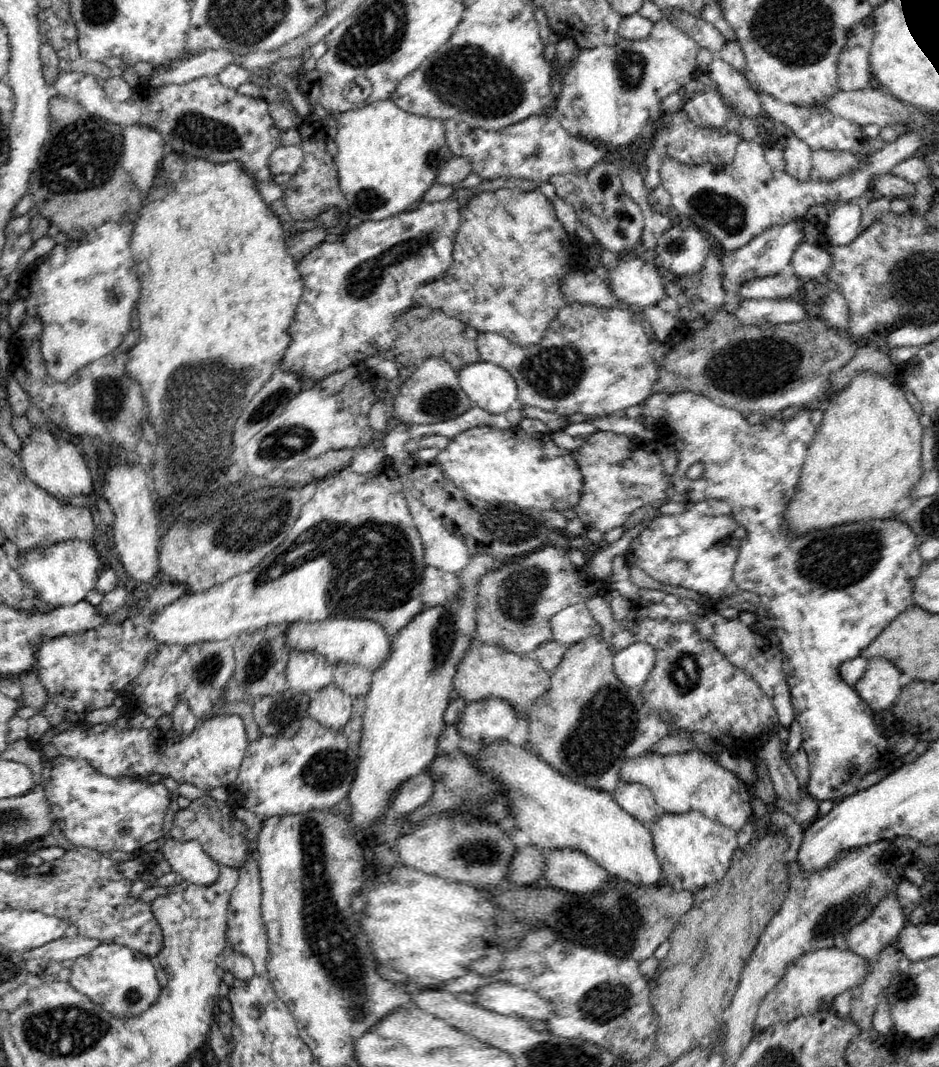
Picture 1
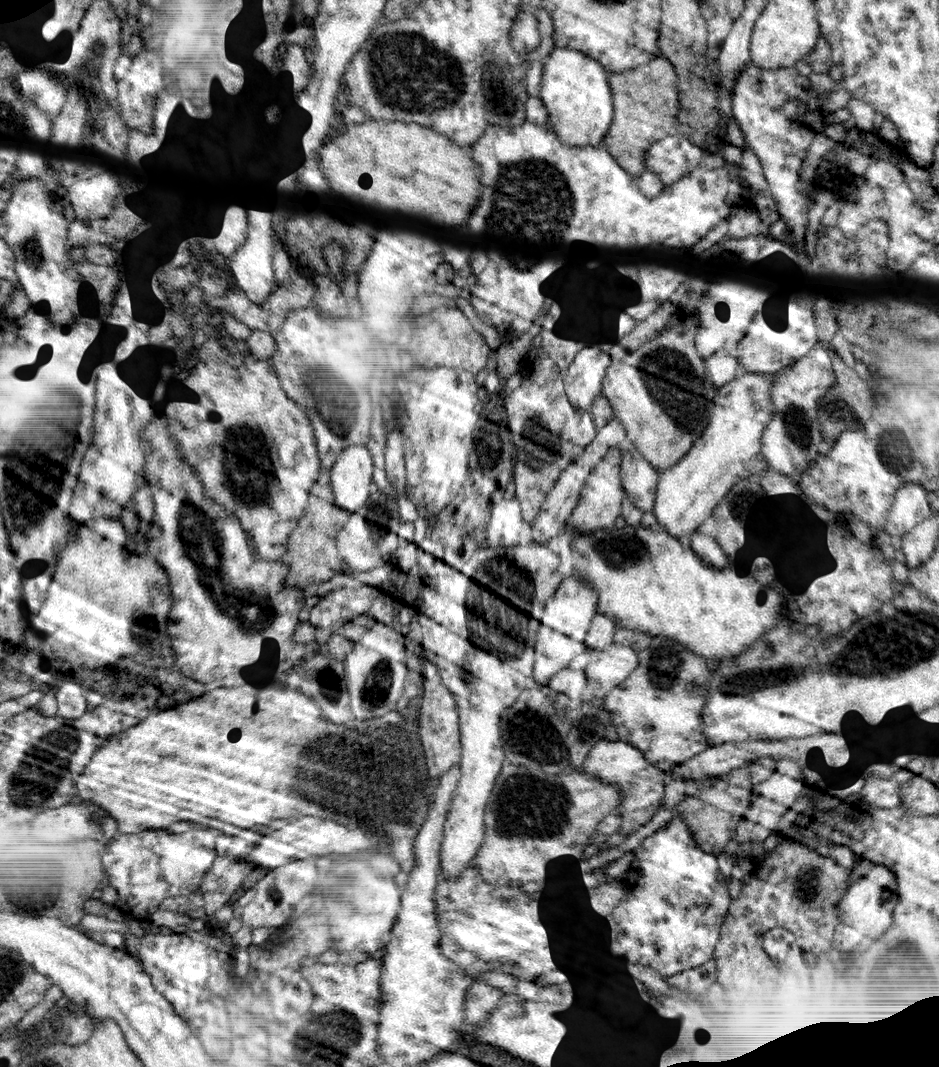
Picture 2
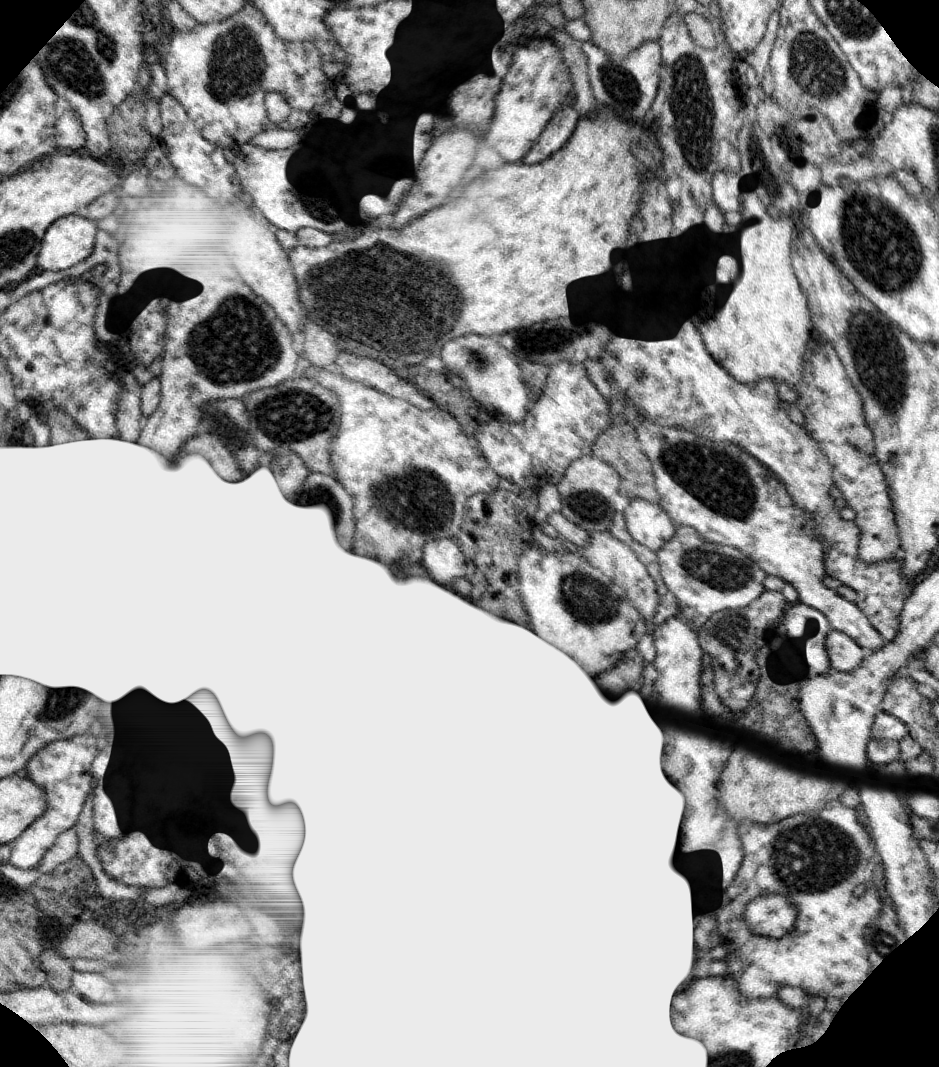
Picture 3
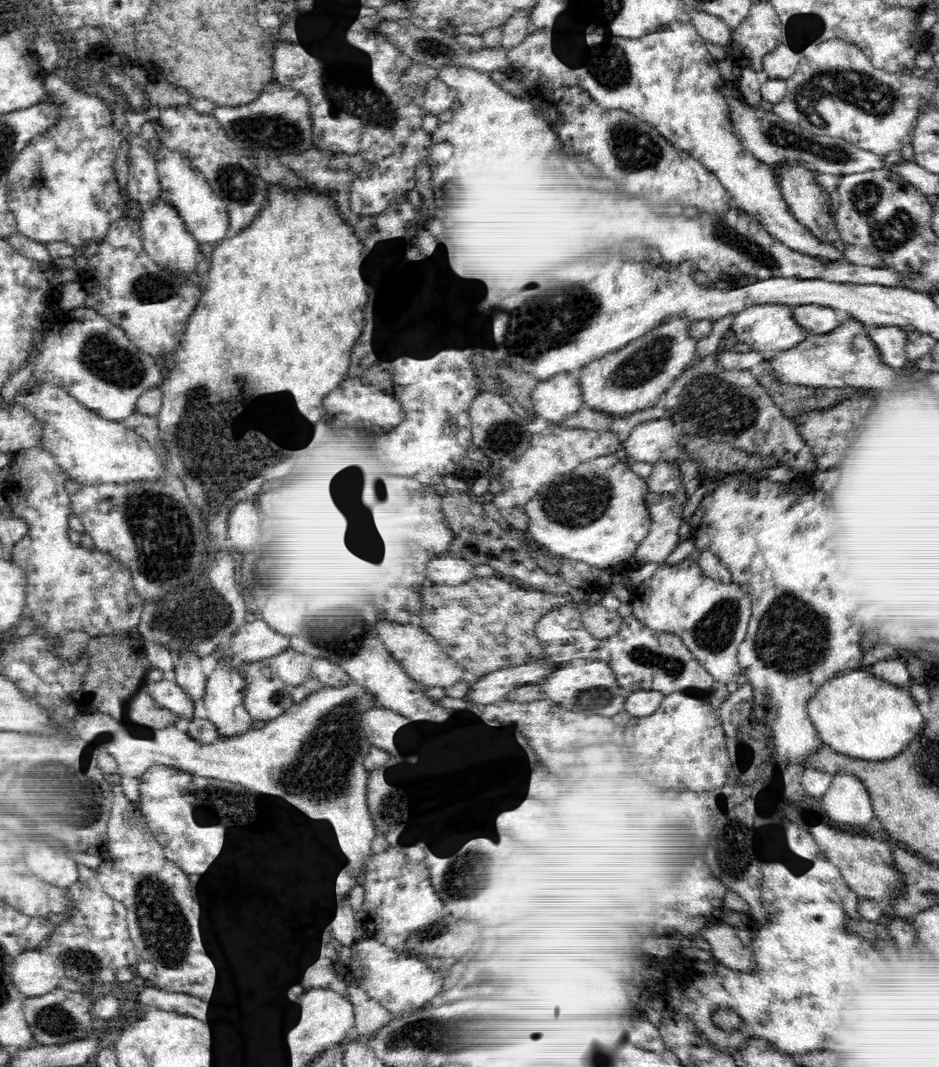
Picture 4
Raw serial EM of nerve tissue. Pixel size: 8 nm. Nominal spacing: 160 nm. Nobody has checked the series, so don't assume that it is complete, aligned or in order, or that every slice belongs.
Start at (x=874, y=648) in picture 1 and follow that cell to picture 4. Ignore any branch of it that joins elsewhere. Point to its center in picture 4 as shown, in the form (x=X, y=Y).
(x=927, y=803)

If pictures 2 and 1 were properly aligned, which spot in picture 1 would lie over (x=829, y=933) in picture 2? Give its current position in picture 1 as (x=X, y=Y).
(x=102, y=947)

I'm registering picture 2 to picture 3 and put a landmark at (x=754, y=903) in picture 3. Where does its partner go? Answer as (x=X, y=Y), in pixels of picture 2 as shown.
(x=480, y=80)

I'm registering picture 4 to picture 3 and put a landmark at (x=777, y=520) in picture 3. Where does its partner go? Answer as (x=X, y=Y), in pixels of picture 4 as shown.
(x=637, y=287)

